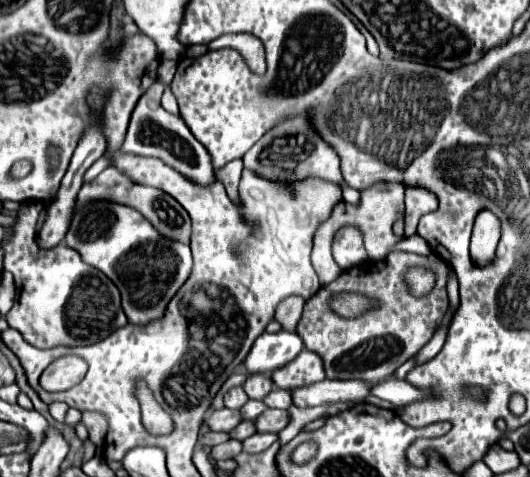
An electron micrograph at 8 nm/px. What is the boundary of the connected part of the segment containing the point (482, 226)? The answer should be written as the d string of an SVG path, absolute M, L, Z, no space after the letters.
M482 210L476 216L470 242L470 256L476 266L492 264L498 240L500 240L500 220L492 212Z

